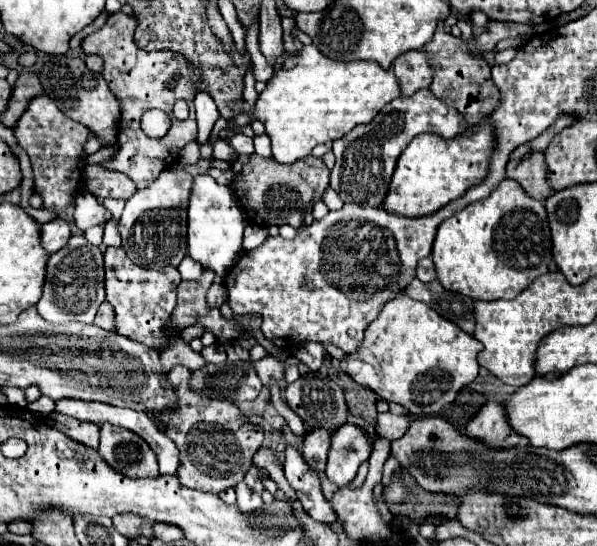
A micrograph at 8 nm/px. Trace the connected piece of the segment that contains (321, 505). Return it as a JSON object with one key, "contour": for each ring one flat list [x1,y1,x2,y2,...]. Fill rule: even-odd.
{"contour":[[287,445,285,449,285,477,289,485,297,493,297,501,303,505,303,509,309,513,309,517,315,517,315,521,333,525,337,521,335,511,331,509,329,501,323,497,321,481,315,471,309,469,309,465,303,461,301,453]]}

